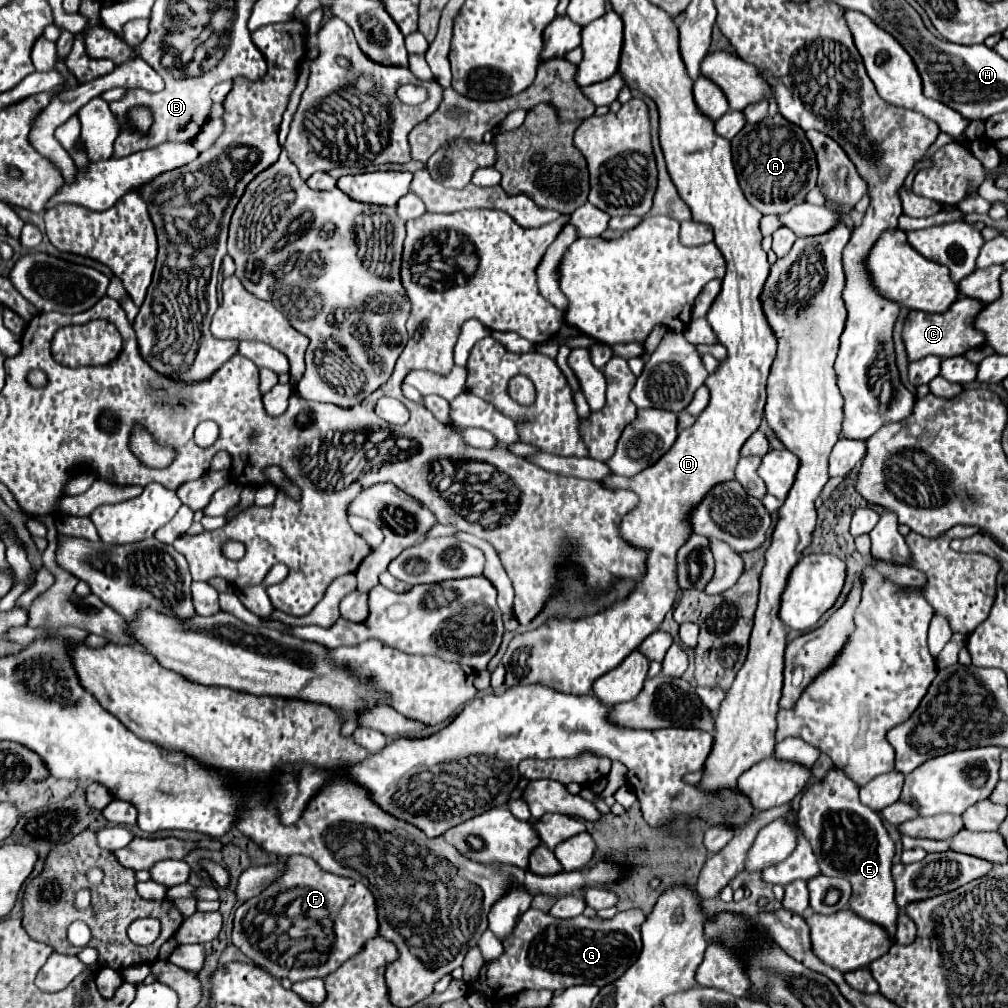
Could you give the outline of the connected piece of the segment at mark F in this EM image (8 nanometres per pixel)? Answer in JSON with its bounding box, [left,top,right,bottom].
[232,855,378,983]

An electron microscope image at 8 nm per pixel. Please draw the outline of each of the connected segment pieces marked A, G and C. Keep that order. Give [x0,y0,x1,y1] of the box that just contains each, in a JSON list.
[[732,113,818,215],[468,907,646,1001],[902,297,984,361]]

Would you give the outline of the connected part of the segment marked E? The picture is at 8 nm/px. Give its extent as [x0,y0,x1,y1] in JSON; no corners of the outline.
[796,767,898,935]

